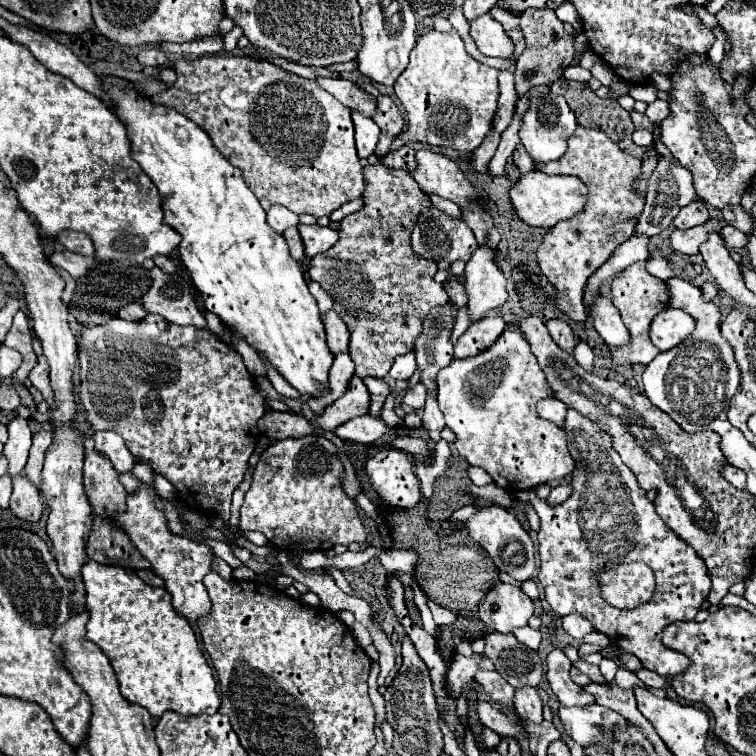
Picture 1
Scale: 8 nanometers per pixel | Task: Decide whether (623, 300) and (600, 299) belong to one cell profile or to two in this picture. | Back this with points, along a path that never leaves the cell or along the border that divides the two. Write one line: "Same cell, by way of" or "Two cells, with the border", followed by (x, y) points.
Two cells, with the border (607, 345), (623, 346), (628, 344), (630, 339), (626, 325), (622, 322), (620, 311), (614, 306), (610, 296)

